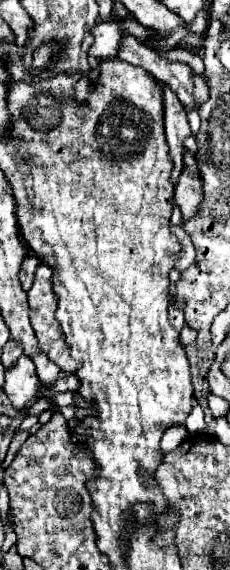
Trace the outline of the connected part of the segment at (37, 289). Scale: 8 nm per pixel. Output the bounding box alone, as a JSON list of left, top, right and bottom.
[29,264,79,374]

